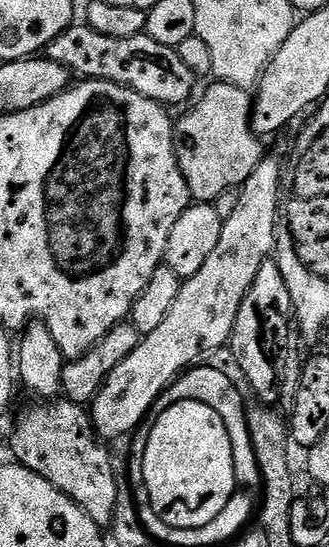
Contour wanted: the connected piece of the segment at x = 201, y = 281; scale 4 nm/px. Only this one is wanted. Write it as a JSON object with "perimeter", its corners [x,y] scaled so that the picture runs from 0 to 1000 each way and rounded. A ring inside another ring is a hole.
{"perimeter":[[[802,287],[778,302],[754,331],[736,335],[720,380],[705,397],[675,404],[657,463],[644,463],[644,470],[620,477],[608,499],[556,516],[535,552],[526,554],[523,565],[511,565],[511,580],[498,580],[498,589],[462,609],[429,614],[413,638],[401,638],[401,645],[389,645],[389,653],[377,653],[377,660],[353,667],[353,675],[325,689],[322,700],[298,713],[298,724],[271,739],[274,768],[286,773],[286,786],[295,788],[301,803],[337,806],[334,803],[359,803],[383,793],[392,797],[419,788],[435,779],[432,764],[447,764],[459,757],[468,735],[556,678],[593,669],[605,658],[635,658],[626,656],[635,649],[657,647],[672,634],[678,640],[696,629],[699,611],[711,607],[717,594],[717,580],[729,572],[729,558],[766,514],[778,514],[778,499],[790,499],[790,484],[812,481],[839,452],[839,431],[851,422],[845,347],[854,342],[860,347],[863,320],[857,327],[854,302],[821,287]]]}

